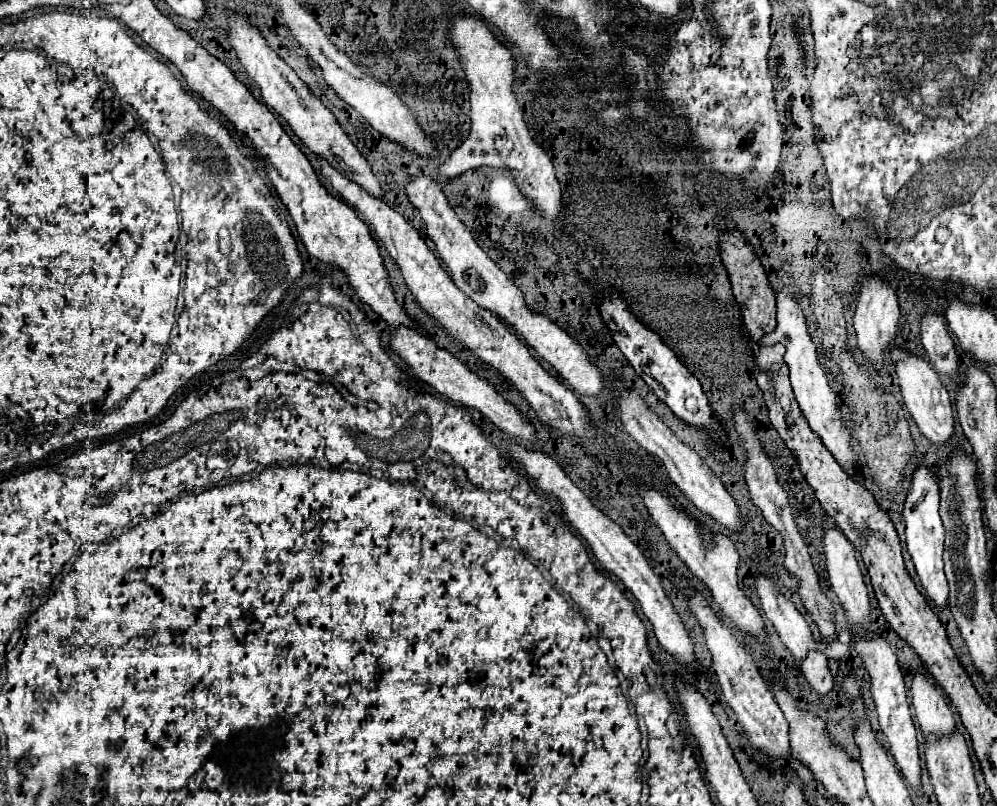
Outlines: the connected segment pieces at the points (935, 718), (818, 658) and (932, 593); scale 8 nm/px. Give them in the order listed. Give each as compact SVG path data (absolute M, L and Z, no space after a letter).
M915 673L911 683L911 699L917 721L925 735L955 731L953 713L935 681L931 681L921 673Z
M813 649L807 653L807 657L803 659L801 663L801 673L805 675L805 679L809 681L809 685L819 693L819 695L825 695L833 689L833 673L829 671L829 663L827 663L827 657Z
M919 465L911 475L911 487L907 491L905 505L903 505L903 519L905 519L907 549L909 549L911 559L915 563L923 591L939 609L943 609L947 603L947 595L949 595L949 583L947 583L945 573L943 573L945 529L943 529L943 523L939 517L939 485L937 485L935 475L929 471L927 465Z

